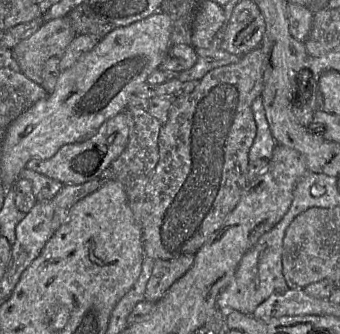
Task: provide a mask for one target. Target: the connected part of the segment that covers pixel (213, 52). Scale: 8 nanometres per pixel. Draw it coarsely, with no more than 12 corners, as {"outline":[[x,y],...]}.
{"outline":[[226,22],[207,48],[195,48],[193,67],[177,74],[182,82],[237,63],[241,56],[221,48]]}

